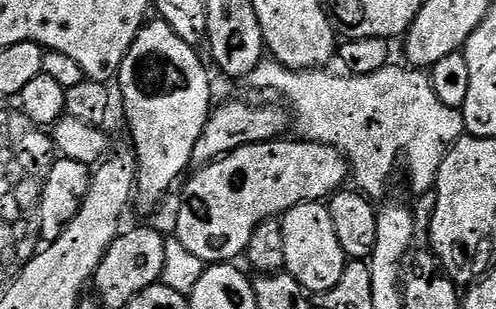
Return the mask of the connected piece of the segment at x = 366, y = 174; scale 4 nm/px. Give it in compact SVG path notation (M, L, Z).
M265 58L252 72L250 83L256 88L269 88L270 91L285 96L280 98L286 101L294 117L294 128L300 131L297 133L314 144L328 144L331 148L338 149L348 160L351 179L356 179L355 187L365 196L377 198L387 190L400 160L404 160L408 167L408 180L412 183L413 190L431 193L435 189L446 154L465 135L464 113L461 109L446 106L446 102L434 94L434 86L427 71L411 66L403 67L389 66L365 76L335 76L328 72L332 70L297 70L287 68L277 60Z

